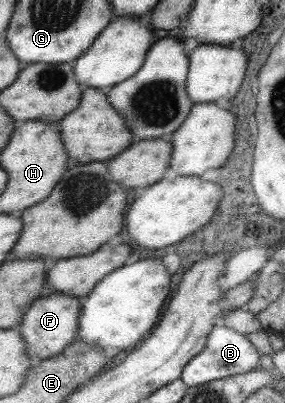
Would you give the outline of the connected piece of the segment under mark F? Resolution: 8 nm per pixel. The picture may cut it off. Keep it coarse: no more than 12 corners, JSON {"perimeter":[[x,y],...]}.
{"perimeter":[[43,293],[24,313],[27,353],[55,357],[77,339],[81,299]]}

